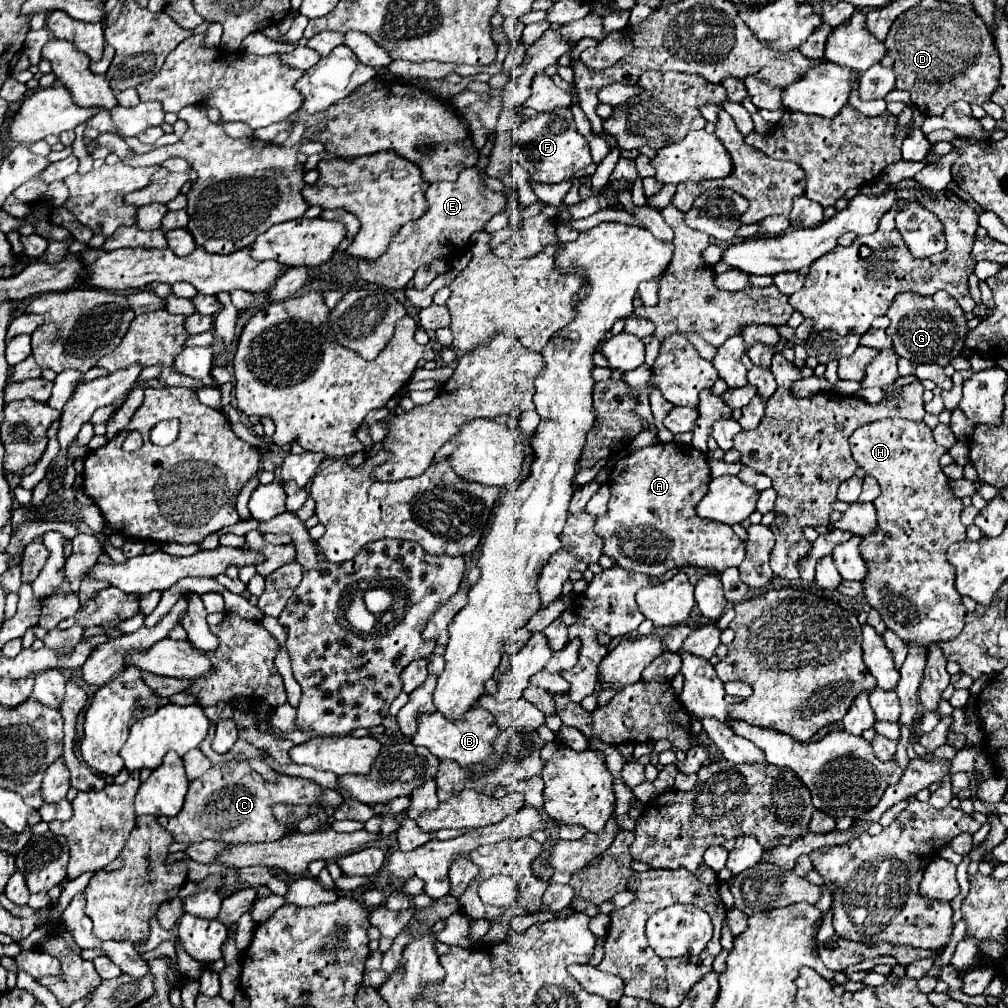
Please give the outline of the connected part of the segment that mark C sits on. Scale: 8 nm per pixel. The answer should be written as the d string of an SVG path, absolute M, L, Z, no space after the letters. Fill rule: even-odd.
M240 761L226 773L220 765L212 765L202 777L190 781L190 789L186 793L186 801L182 811L176 817L160 817L164 829L178 843L198 843L204 839L214 839L222 843L260 843L260 841L276 841L286 835L286 829L274 821L272 807L276 803L286 805L320 805L324 789L302 777L278 775L278 781L266 781L260 773L250 769L248 761Z

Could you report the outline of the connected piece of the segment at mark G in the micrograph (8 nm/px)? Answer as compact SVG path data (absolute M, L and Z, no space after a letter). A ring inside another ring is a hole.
M938 291L932 297L922 297L918 293L900 293L886 315L892 321L886 333L890 335L896 353L914 365L936 363L946 367L964 349L964 337L968 333L966 317L958 301L952 299L946 291Z

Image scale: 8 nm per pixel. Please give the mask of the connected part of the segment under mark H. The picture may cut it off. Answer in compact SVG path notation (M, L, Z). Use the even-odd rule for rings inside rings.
M884 419L872 425L860 427L850 437L850 451L854 461L866 475L874 477L882 493L874 499L874 507L878 513L878 523L874 533L862 537L860 541L860 555L868 565L868 575L864 577L864 593L868 595L868 605L874 607L886 627L894 631L906 643L914 641L928 647L934 639L956 637L964 627L966 609L960 601L958 591L954 589L954 567L946 561L946 549L952 543L966 539L966 527L960 523L962 501L956 499L948 487L948 479L940 467L940 457L946 453L946 447L940 447L932 439L932 431L926 423L916 423L908 419ZM886 593L894 595L896 611L892 613L886 605Z

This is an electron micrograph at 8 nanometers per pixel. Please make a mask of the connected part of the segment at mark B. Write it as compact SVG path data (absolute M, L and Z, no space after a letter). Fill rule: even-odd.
M482 707L468 709L462 715L462 721L456 721L456 723L442 717L442 713L434 711L434 713L426 713L426 715L422 713L422 717L418 717L418 731L412 737L412 743L430 749L430 753L436 755L438 759L454 759L462 767L468 767L472 763L480 763L490 757L492 741L498 737L498 733L500 733L500 729L494 721L494 715Z

